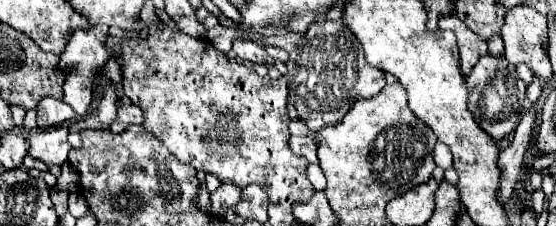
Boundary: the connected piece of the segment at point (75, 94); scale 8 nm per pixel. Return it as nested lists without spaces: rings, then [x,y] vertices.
[[[100,25],[100,27],[92,27],[92,29],[74,29],[72,37],[60,57],[60,67],[72,67],[68,69],[66,81],[64,81],[64,97],[62,101],[68,103],[76,115],[86,115],[90,109],[90,101],[92,101],[92,83],[96,77],[96,69],[102,67],[108,59],[110,59],[110,51],[106,47],[106,37],[108,37],[108,27]]]

